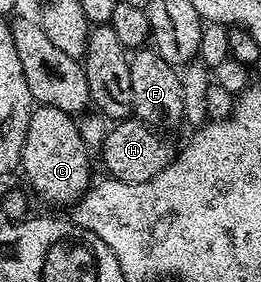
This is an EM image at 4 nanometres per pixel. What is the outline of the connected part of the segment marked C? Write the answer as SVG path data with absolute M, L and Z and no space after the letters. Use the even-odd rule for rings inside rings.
M36 107L29 118L21 172L27 175L31 188L47 204L73 206L92 187L91 156L87 143L81 138L76 117L65 110Z

